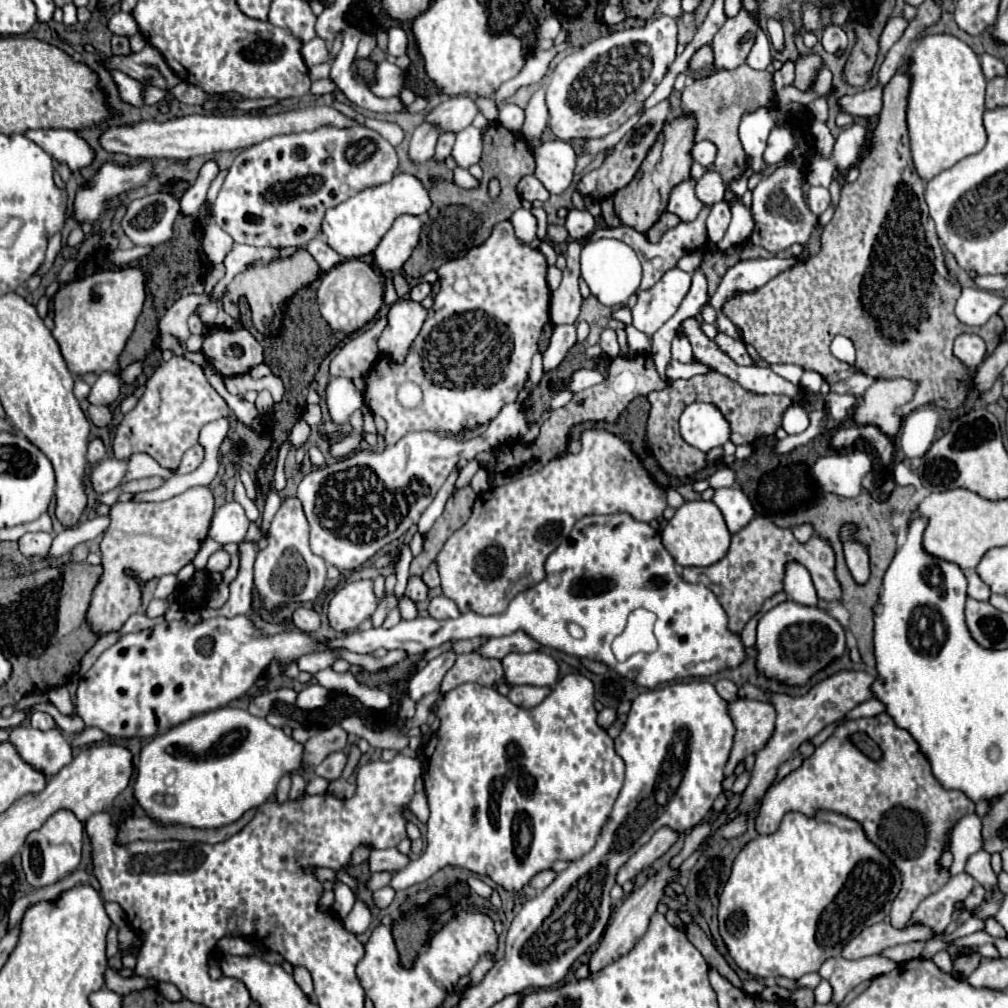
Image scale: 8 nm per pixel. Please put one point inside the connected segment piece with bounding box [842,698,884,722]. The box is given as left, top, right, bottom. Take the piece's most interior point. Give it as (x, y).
(871, 707)

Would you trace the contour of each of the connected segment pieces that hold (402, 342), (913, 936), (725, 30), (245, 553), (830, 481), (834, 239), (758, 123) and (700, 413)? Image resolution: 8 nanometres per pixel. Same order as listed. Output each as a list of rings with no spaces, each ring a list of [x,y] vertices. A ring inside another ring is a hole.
[[[402,298],[388,310],[388,324],[378,340],[378,352],[392,356],[396,362],[404,362],[410,344],[418,336],[428,310],[410,298]]]
[[[882,922],[882,924],[874,924],[870,928],[864,928],[854,940],[850,940],[850,944],[846,944],[846,948],[842,948],[842,958],[858,960],[864,956],[878,954],[890,946],[906,944],[906,942],[914,942],[914,940],[928,940],[930,936],[932,936],[932,932],[922,924],[898,930],[898,928]]]
[[[740,6],[736,16],[726,18],[724,26],[712,40],[716,70],[734,70],[746,64],[746,56],[750,54],[758,28],[760,16],[746,12],[744,6]]]
[[[242,542],[240,544],[240,572],[238,578],[230,584],[230,598],[226,604],[216,612],[226,618],[234,618],[240,614],[250,612],[250,602],[252,602],[252,564],[256,558],[256,550],[252,542]]]
[[[848,452],[820,458],[812,476],[824,492],[834,492],[840,496],[858,496],[862,488],[862,478],[872,472],[872,460],[864,452]]]
[[[904,62],[904,66],[898,68],[898,74],[890,80],[890,84],[884,88],[884,108],[880,112],[880,118],[878,118],[878,124],[872,132],[872,138],[870,138],[870,148],[866,152],[866,156],[862,158],[862,162],[858,164],[858,170],[860,170],[860,176],[856,182],[852,184],[844,184],[842,192],[840,192],[840,202],[838,202],[838,208],[834,212],[834,218],[830,220],[830,224],[822,230],[822,248],[816,256],[810,256],[806,262],[798,262],[794,264],[792,268],[788,268],[786,272],[780,272],[774,280],[770,280],[768,284],[764,284],[762,288],[754,290],[754,292],[742,292],[738,296],[732,296],[730,300],[726,300],[726,304],[722,306],[722,310],[726,312],[726,316],[740,328],[742,332],[742,340],[746,344],[752,344],[758,354],[768,362],[768,364],[798,364],[802,366],[804,370],[814,370],[818,374],[832,374],[832,372],[840,372],[842,370],[842,362],[838,358],[832,356],[830,352],[830,342],[834,336],[842,334],[846,338],[850,338],[856,346],[856,368],[860,368],[864,374],[870,374],[874,378],[908,378],[908,380],[916,380],[918,382],[918,390],[914,394],[914,400],[906,406],[902,406],[898,412],[902,416],[906,416],[908,412],[916,410],[918,406],[924,406],[924,404],[936,404],[936,406],[942,406],[942,408],[948,408],[948,410],[954,410],[958,408],[966,394],[968,394],[968,384],[972,384],[972,378],[970,374],[966,372],[966,368],[962,366],[960,360],[956,360],[952,356],[952,342],[958,334],[962,332],[974,332],[978,334],[980,338],[984,338],[986,346],[988,346],[988,354],[992,354],[992,350],[1000,344],[1000,332],[1004,330],[1004,322],[1000,316],[992,316],[986,324],[982,326],[966,326],[962,324],[956,316],[954,316],[954,304],[956,304],[956,298],[960,296],[960,284],[956,280],[952,280],[948,276],[948,270],[946,270],[946,262],[944,262],[944,256],[942,256],[942,248],[938,244],[938,236],[936,236],[936,230],[934,230],[934,222],[930,220],[930,214],[928,214],[928,206],[926,206],[926,200],[924,200],[924,180],[918,176],[914,164],[912,164],[912,156],[910,156],[910,142],[908,142],[908,126],[906,126],[906,102],[908,102],[908,88],[910,88],[910,78],[906,74],[906,68],[908,68],[908,62]],[[904,190],[904,198],[898,198],[898,192]]]
[[[774,106],[772,110],[758,108],[756,112],[750,112],[740,122],[740,140],[744,146],[744,152],[750,158],[750,168],[754,174],[764,172],[766,162],[762,158],[766,150],[766,140],[772,128],[780,124],[780,110]]]
[[[696,402],[680,416],[680,436],[690,446],[708,452],[730,440],[730,424],[716,406]]]

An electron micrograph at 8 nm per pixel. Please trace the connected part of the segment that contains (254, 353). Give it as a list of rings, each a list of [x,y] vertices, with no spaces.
[[[214,328],[206,334],[204,356],[218,374],[238,376],[262,362],[262,346],[246,330],[234,334],[228,328]]]

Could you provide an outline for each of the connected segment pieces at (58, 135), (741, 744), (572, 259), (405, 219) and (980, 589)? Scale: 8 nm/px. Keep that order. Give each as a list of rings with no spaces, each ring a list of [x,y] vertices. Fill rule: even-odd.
[[[28,130],[24,134],[56,162],[68,164],[70,172],[80,172],[94,162],[94,148],[72,130]]]
[[[736,698],[728,702],[726,708],[736,726],[734,748],[730,750],[730,756],[724,768],[726,776],[730,776],[734,768],[740,762],[744,762],[748,754],[756,754],[768,744],[770,736],[774,734],[776,710],[770,702],[748,700],[748,698]]]
[[[572,240],[568,244],[566,252],[566,268],[562,284],[552,292],[552,306],[550,306],[550,318],[554,324],[574,324],[580,314],[582,296],[578,290],[578,278],[580,278],[580,264],[578,256],[584,242]]]
[[[398,216],[374,250],[374,262],[382,272],[400,272],[418,244],[422,216]]]
[[[976,572],[968,576],[968,596],[972,596],[974,600],[988,600],[992,596],[990,588],[976,576]]]

